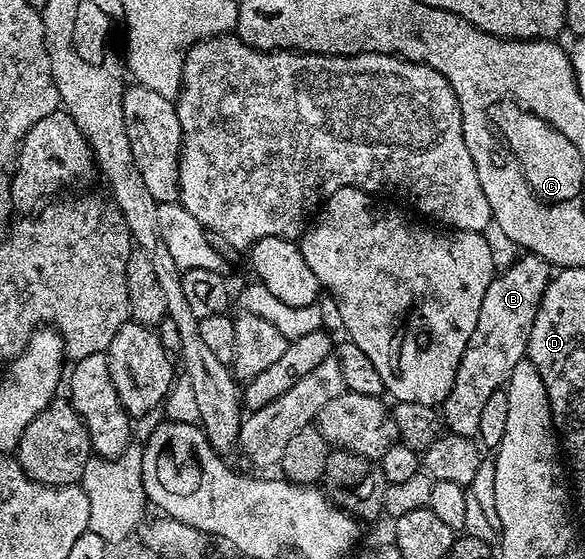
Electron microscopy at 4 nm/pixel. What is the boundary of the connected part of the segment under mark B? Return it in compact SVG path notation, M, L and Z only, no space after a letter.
M525 254L518 257L511 267L494 275L483 296L479 308L479 322L471 333L471 342L463 350L451 394L439 406L444 427L450 432L476 437L483 405L491 394L502 391L509 382L511 370L520 360L526 359L531 326L535 326L535 314L541 305L546 286L551 279L550 265L540 256Z

